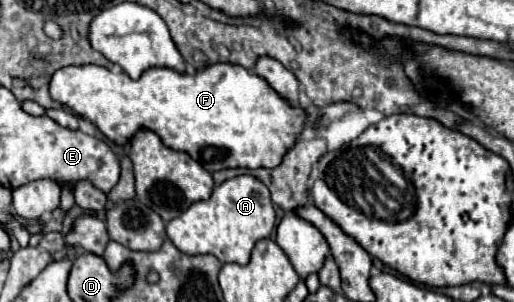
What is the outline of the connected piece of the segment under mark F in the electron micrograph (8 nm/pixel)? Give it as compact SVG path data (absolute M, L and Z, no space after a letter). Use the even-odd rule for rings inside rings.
M217 63L205 67L203 71L197 71L195 75L181 75L173 69L153 67L147 69L137 81L133 81L127 73L113 73L99 65L73 65L55 71L55 75L51 77L49 93L53 101L69 107L79 117L97 125L97 129L117 145L129 143L133 135L145 127L157 133L167 147L191 155L209 173L231 167L275 167L277 163L281 163L285 151L295 143L297 135L307 127L303 109L291 107L267 85L265 79L241 65Z

